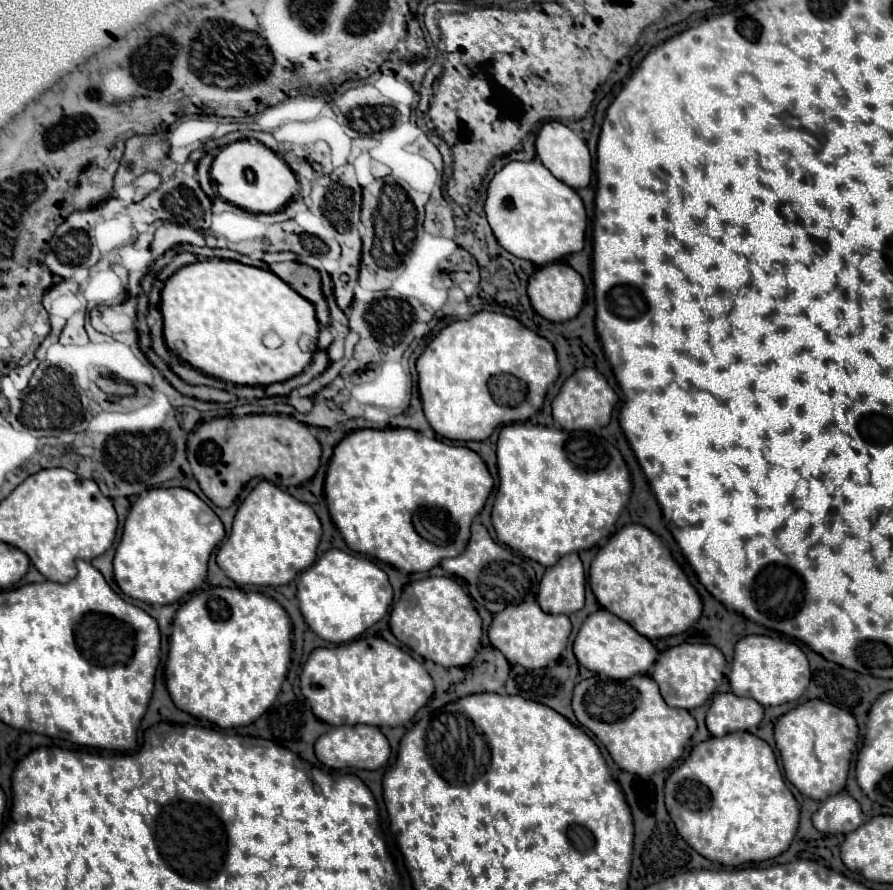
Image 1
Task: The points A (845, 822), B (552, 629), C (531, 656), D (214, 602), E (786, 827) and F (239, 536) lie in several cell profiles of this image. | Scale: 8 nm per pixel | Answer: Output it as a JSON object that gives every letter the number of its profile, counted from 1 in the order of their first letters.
{"A":1,"B":2,"C":2,"D":3,"E":4,"F":5}

